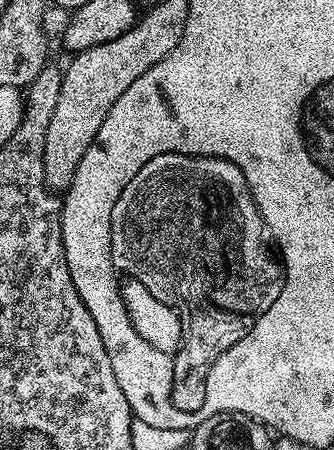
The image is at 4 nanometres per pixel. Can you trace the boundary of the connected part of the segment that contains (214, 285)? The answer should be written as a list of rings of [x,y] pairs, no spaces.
[[[198,154],[191,159],[181,155],[164,156],[154,160],[138,176],[138,180],[134,180],[128,186],[126,194],[114,204],[114,211],[111,214],[111,258],[117,271],[131,280],[140,282],[158,301],[178,312],[194,308],[214,308],[234,312],[237,315],[257,316],[268,310],[284,289],[284,272],[283,265],[271,249],[267,250],[264,240],[266,241],[264,221],[253,201],[253,196],[244,188],[241,168],[234,166],[232,160],[218,159],[214,154]]]

